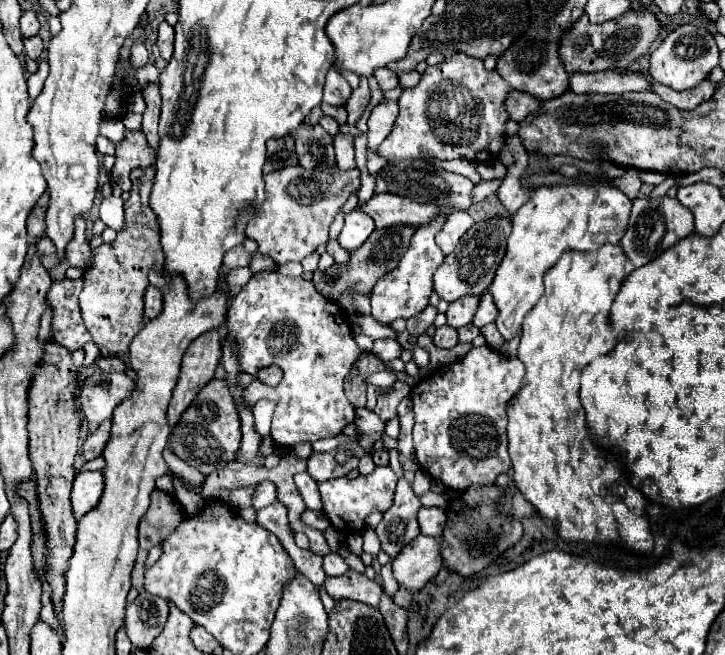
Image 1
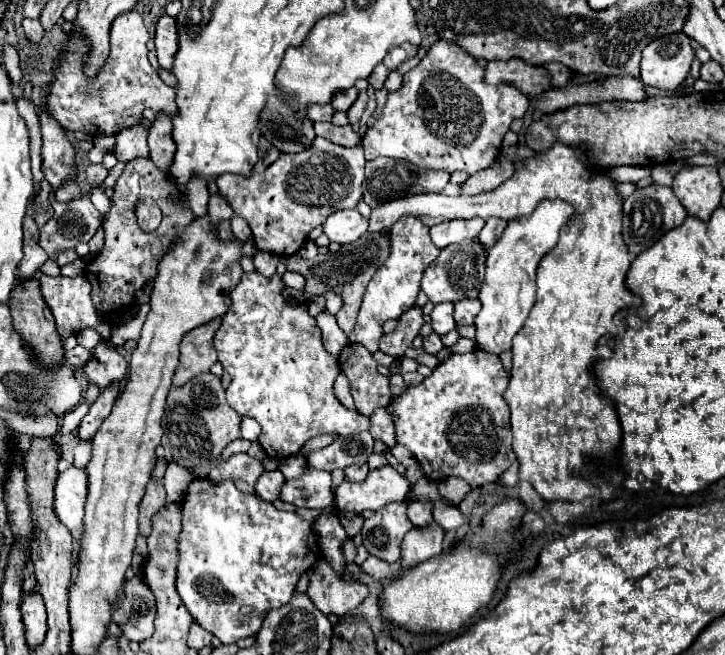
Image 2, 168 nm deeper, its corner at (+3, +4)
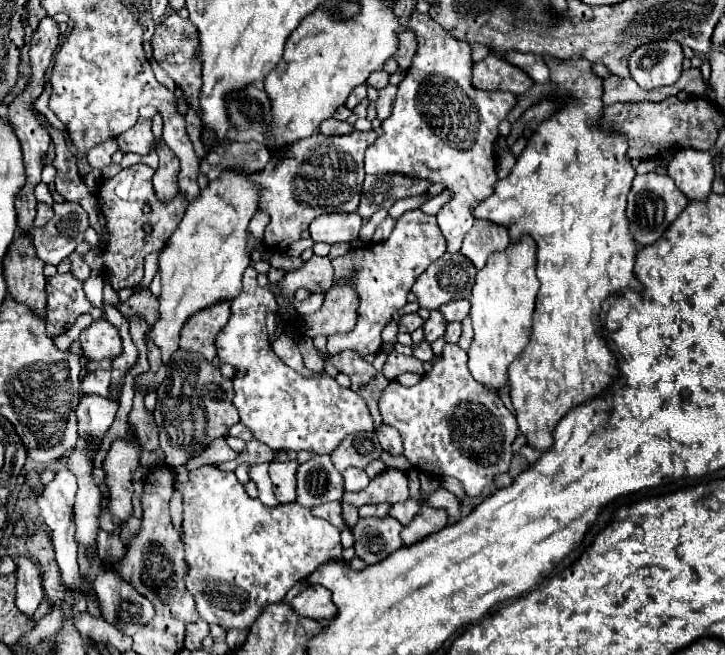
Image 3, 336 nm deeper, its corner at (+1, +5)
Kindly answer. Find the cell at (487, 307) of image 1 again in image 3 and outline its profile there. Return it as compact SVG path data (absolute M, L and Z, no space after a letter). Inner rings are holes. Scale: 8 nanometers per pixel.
M459 299L459 301L451 301L443 307L439 307L439 311L443 313L443 317L447 321L463 321L469 315L469 301L467 299Z

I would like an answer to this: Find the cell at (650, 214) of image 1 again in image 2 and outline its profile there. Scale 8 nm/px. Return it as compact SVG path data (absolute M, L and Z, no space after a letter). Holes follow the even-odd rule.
M649 184L647 188L637 188L623 204L623 238L629 246L629 254L635 258L649 246L653 246L665 232L679 226L687 218L685 208L673 194L669 186Z

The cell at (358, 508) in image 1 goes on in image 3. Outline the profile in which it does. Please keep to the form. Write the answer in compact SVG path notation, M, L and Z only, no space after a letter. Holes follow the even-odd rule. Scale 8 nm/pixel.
M387 467L383 473L379 473L371 483L357 493L345 491L343 493L343 503L351 503L355 507L363 507L369 503L397 503L409 499L409 489L407 489L407 475L399 469Z

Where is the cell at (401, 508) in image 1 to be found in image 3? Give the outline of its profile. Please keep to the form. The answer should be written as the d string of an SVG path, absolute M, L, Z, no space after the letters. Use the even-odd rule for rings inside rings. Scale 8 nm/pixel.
M389 515L359 519L357 527L353 529L357 557L361 557L369 565L387 559L391 553L403 547L403 541L399 537L401 529L403 525L395 517L389 517Z

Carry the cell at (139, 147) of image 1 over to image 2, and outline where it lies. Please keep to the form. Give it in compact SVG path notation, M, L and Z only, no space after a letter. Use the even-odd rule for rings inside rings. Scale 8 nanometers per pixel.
M137 124L133 128L127 128L123 132L117 132L117 144L115 144L115 158L119 162L129 162L135 158L147 158L149 148L147 148L147 126Z

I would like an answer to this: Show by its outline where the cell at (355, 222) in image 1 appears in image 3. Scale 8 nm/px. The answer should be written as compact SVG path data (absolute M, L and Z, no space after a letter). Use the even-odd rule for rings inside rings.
M331 213L321 215L309 225L309 233L313 241L337 243L337 241L355 241L359 237L361 217L357 213Z

